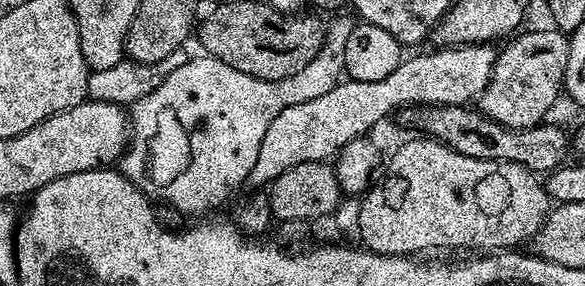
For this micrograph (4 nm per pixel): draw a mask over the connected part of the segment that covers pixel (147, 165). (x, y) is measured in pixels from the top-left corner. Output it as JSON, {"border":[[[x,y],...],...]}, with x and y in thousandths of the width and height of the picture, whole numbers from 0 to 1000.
{"border":[[[576,59],[569,63],[569,70],[573,66],[571,77],[562,77],[557,87],[557,133],[550,154],[550,175],[540,192],[540,206],[533,206],[533,220],[526,220],[526,234],[520,234],[520,248],[506,248],[506,262],[499,262],[492,276],[479,276],[477,283],[438,276],[431,262],[417,262],[417,248],[403,248],[403,234],[390,234],[390,220],[383,220],[368,199],[326,196],[315,220],[315,234],[304,234],[301,248],[294,248],[294,262],[287,262],[280,276],[280,290],[274,290],[274,304],[267,304],[267,318],[246,332],[246,346],[229,357],[221,385],[219,409],[226,427],[226,503],[205,552],[205,601],[265,706],[275,710],[279,703],[280,713],[292,717],[294,727],[306,731],[311,745],[357,748],[352,745],[357,731],[369,727],[385,689],[397,685],[407,657],[412,664],[419,650],[424,612],[438,570],[438,542],[444,542],[444,500],[451,490],[451,469],[458,462],[458,430],[465,430],[465,416],[472,416],[475,392],[492,367],[520,360],[526,346],[540,346],[540,332],[554,332],[559,318],[568,318],[568,304],[574,304],[586,280],[591,234],[588,220],[588,161],[595,150],[595,122],[602,122],[607,77],[603,70],[597,73],[591,59]]]}

